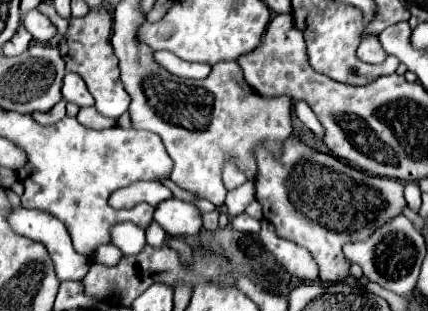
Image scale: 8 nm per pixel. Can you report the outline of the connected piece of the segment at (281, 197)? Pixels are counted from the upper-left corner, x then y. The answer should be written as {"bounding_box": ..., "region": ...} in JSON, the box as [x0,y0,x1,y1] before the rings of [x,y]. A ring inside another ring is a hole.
{"bounding_box":[255,136,405,282],"region":[[[293,136],[285,142],[287,144],[283,146],[283,156],[279,160],[275,160],[263,148],[257,152],[259,170],[257,170],[255,186],[257,186],[257,202],[263,206],[263,218],[275,226],[277,236],[309,250],[309,254],[319,266],[319,278],[323,282],[339,282],[349,274],[349,262],[345,260],[341,246],[345,242],[367,240],[375,228],[385,224],[385,220],[401,214],[401,208],[405,206],[403,182],[371,176],[361,170],[355,170],[331,154],[321,154],[311,150],[309,146],[301,144]]]}

